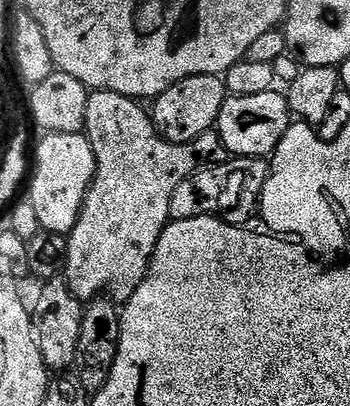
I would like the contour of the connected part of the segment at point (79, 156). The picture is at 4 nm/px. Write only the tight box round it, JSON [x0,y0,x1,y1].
[26,132,96,236]

